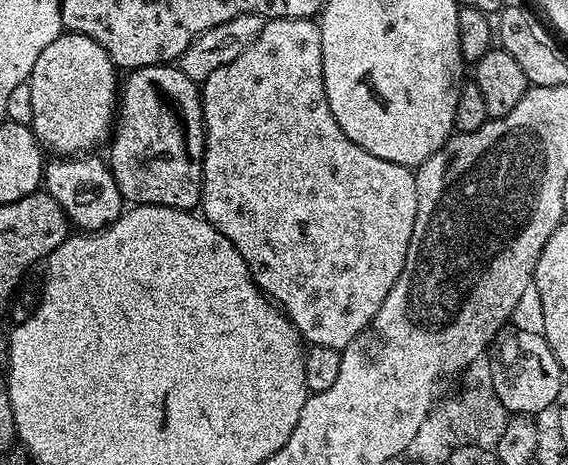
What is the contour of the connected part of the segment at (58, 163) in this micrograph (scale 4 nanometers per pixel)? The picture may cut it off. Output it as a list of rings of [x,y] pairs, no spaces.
[[[82,153],[68,157],[53,157],[43,167],[43,189],[63,209],[70,224],[82,232],[103,231],[121,216],[123,200],[109,171],[108,162],[97,153]]]

